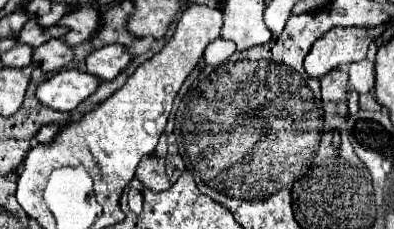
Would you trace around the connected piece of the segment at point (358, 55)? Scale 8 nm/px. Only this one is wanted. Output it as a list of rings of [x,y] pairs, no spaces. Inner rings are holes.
[[[361,27],[331,29],[317,43],[313,43],[311,51],[307,53],[305,57],[307,75],[313,79],[321,79],[331,69],[363,61],[369,43],[373,41],[369,39],[369,35],[375,35],[375,31],[369,33],[367,29]]]

